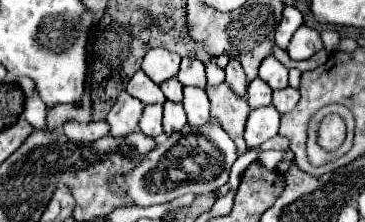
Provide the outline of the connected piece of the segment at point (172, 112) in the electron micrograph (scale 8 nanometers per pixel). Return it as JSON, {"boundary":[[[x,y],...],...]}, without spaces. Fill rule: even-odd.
{"boundary":[[[165,101],[165,115],[163,115],[163,129],[167,135],[181,131],[187,125],[187,117],[183,111],[183,105],[173,105],[171,101]]]}

